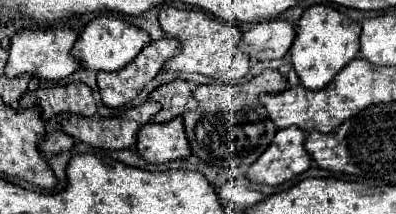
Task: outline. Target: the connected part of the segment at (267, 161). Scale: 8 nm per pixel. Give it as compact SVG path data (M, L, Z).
M298 127L280 129L274 143L252 163L246 177L254 183L280 185L310 167L310 155L304 149L304 131Z

